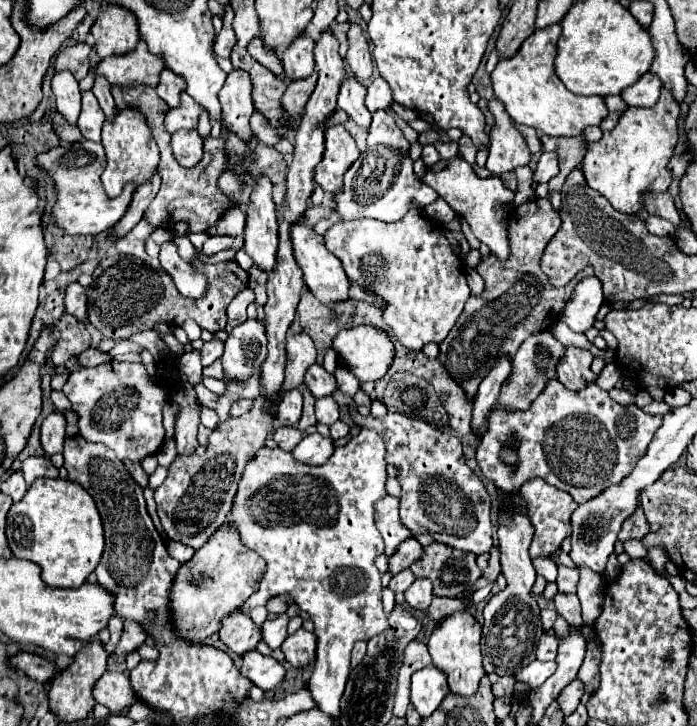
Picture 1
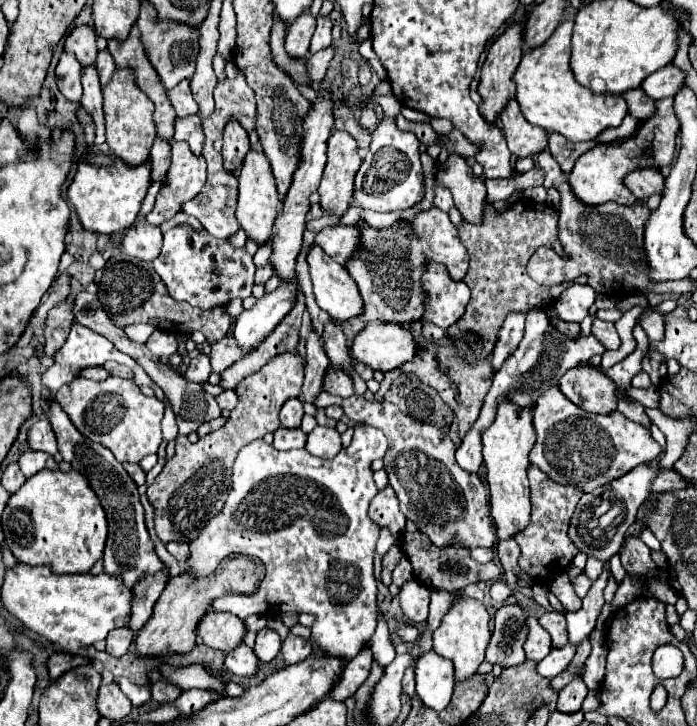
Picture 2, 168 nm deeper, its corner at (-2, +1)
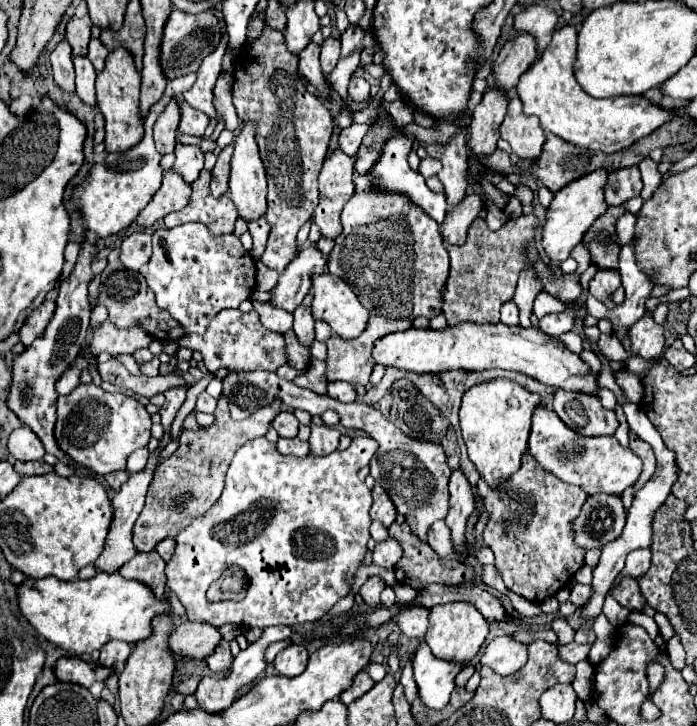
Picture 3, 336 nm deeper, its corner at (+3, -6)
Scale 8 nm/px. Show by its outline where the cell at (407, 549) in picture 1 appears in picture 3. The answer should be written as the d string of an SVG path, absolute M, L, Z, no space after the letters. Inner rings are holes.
M370 576L364 586L360 588L360 594L364 598L364 602L372 608L376 608L376 604L380 604L380 592L386 588L386 582L380 576Z

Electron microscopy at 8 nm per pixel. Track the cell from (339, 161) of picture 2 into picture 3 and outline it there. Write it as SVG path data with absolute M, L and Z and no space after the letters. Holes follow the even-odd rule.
M340 148L326 156L322 172L320 172L320 202L314 210L314 224L322 230L326 238L336 238L342 232L340 212L344 204L354 194L354 160L346 156Z

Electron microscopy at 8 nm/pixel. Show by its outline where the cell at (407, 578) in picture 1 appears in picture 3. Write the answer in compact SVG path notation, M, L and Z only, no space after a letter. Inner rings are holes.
M388 538L386 542L376 544L372 556L374 556L374 564L376 566L386 568L386 570L394 570L398 560L402 558L402 548L400 548L400 544L396 544L396 540Z

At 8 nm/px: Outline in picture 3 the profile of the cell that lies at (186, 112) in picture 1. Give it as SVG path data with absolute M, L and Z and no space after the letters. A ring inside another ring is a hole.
M176 144L176 162L174 162L174 170L180 172L184 176L184 180L194 182L200 174L200 170L204 168L204 154L200 150L200 146L192 146L192 144Z

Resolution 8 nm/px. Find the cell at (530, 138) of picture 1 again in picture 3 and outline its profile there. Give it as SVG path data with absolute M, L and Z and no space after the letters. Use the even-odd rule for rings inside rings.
M608 208L608 212L604 214L604 216L600 216L590 228L588 228L588 232L584 234L584 238L582 238L582 244L586 246L586 250L590 252L590 256L592 256L592 262L596 264L596 268L598 270L618 270L618 256L620 256L620 244L616 242L618 240L618 232L616 232L616 222L618 222L618 218L622 216L622 214L626 214L628 210L626 208Z

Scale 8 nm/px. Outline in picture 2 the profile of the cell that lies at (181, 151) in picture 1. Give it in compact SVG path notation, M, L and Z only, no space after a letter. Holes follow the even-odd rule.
M173 143L171 149L171 167L161 187L153 211L147 213L147 223L161 225L165 219L171 219L185 201L193 199L205 185L207 163L203 157L197 157L189 151L185 143Z

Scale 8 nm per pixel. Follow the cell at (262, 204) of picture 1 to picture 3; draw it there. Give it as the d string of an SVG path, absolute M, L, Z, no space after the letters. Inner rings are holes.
M246 124L242 126L242 132L238 134L236 142L234 142L234 154L232 154L232 164L230 164L230 198L236 206L238 216L250 224L258 218L262 218L266 214L268 208L268 184L266 184L266 172L264 172L264 164L258 156L258 146L254 140L254 126Z

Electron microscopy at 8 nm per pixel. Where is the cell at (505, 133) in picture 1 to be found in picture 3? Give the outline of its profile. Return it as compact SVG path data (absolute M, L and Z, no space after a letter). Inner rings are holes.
M516 94L510 96L506 118L500 126L500 136L512 148L518 158L536 160L542 152L542 144L546 140L542 128L536 124L536 118L524 116L520 108L520 98Z

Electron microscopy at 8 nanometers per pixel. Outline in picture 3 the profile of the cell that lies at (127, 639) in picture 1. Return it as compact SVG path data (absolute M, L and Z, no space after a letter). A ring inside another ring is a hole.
M152 550L146 554L136 554L130 562L126 562L120 568L120 574L126 580L138 580L144 586L148 586L152 590L152 594L156 598L164 596L166 592L166 562Z

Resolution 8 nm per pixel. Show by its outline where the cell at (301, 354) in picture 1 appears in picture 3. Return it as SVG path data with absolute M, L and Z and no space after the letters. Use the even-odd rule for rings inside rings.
M220 396L218 408L214 412L216 422L212 426L208 426L200 432L182 430L178 450L154 472L152 484L146 494L146 506L134 524L136 550L152 552L160 540L178 536L180 530L184 530L196 518L200 518L210 506L214 506L214 502L222 494L224 476L226 476L226 470L230 466L234 452L248 440L264 436L272 424L272 420L280 412L282 412L282 402L274 400L244 420L232 420L230 408L228 408L228 398Z

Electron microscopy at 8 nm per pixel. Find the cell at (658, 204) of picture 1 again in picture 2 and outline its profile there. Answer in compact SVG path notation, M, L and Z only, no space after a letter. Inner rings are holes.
M643 167L643 169L637 169L633 173L629 173L625 177L625 185L627 189L637 197L637 199L649 199L653 193L661 193L663 191L663 177L657 169L653 167Z

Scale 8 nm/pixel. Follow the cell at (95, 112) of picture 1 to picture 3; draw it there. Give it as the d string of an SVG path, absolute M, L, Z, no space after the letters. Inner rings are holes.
M86 56L74 60L76 68L76 94L80 100L88 106L96 106L96 92L94 92L94 82L96 82L96 70L92 68L90 60Z

